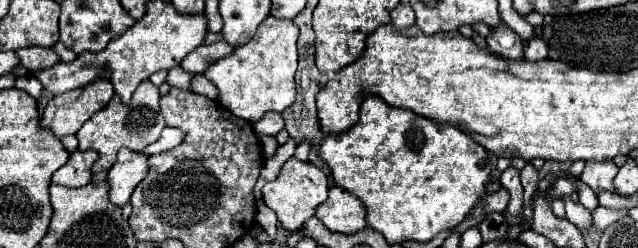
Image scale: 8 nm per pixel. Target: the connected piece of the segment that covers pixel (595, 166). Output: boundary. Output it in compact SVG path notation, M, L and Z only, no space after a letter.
M588 161L580 179L594 189L594 193L602 193L602 191L610 191L614 193L616 187L614 187L614 177L618 173L618 167L612 163L612 161Z

